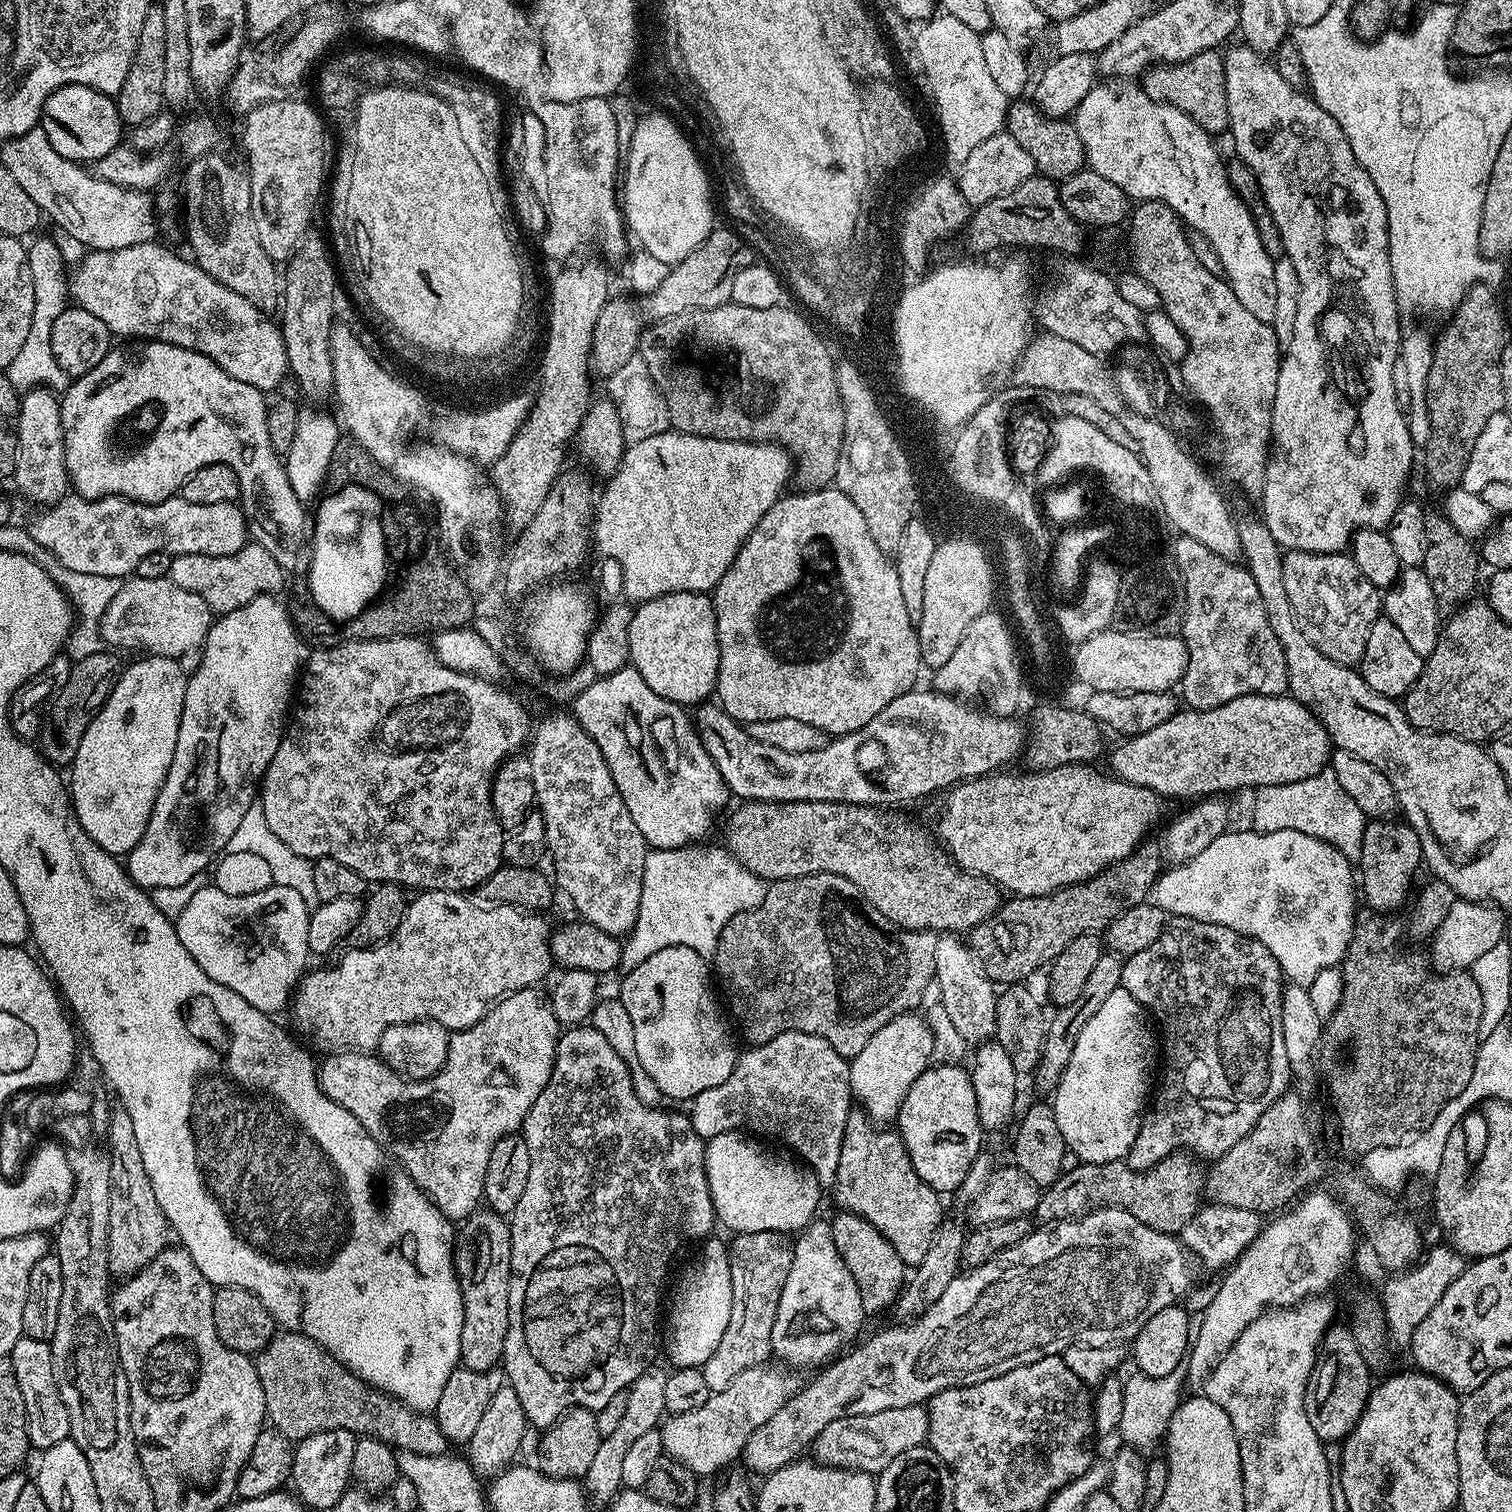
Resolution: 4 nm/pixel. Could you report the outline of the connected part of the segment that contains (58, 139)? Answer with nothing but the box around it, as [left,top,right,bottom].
[42,84,122,162]

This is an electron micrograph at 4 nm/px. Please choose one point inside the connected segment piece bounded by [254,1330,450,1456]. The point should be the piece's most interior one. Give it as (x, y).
(307, 1390)

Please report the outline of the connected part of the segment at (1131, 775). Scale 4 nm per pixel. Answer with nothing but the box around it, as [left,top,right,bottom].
[1111,694,1334,802]

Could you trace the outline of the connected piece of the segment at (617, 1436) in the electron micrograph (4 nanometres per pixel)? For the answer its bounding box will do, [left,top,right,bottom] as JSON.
[582,1366,668,1506]

